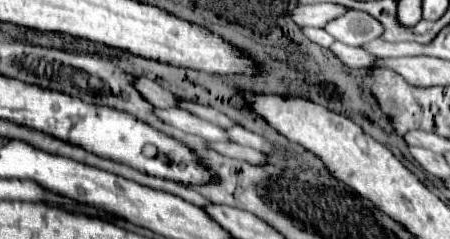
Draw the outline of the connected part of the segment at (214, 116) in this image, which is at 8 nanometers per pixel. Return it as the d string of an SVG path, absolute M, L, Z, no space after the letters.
M181 100L179 102L179 108L203 118L203 120L209 120L221 128L231 128L235 122L231 118L227 118L223 112L215 110L215 108L209 108L209 106L201 106L201 104L195 104L195 102L187 102L187 100Z

